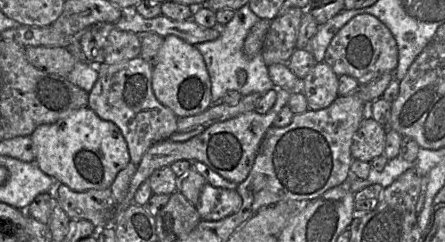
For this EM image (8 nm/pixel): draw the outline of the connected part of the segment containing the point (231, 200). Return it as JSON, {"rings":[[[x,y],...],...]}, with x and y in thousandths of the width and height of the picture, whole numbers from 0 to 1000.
{"rings":[[[463,756],[438,847],[449,901],[461,913],[490,913],[533,876],[544,818],[530,785],[481,773]]]}

